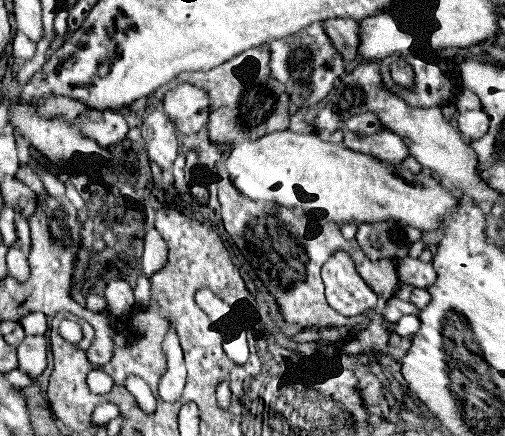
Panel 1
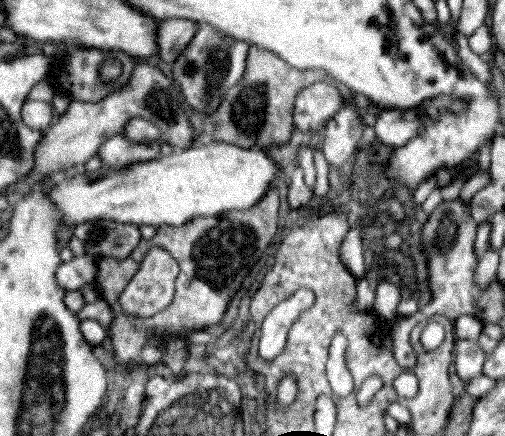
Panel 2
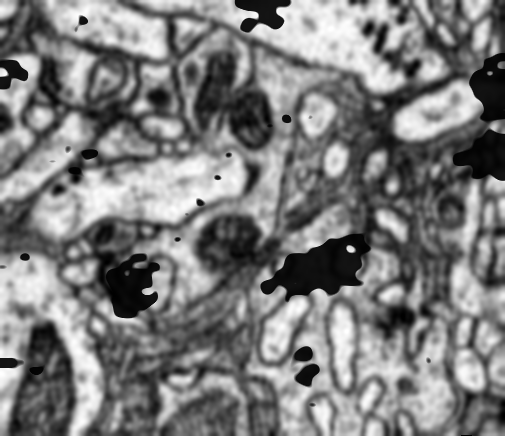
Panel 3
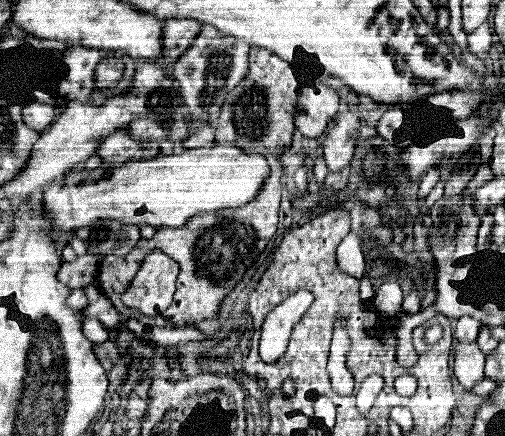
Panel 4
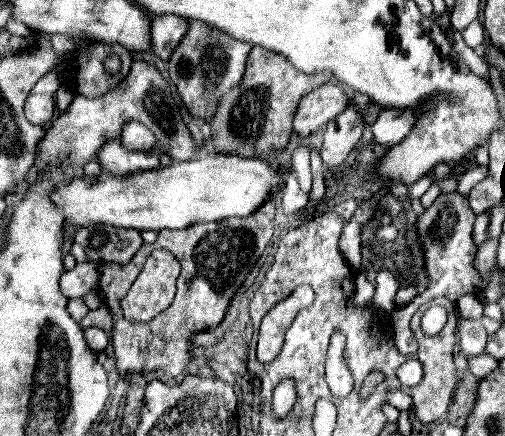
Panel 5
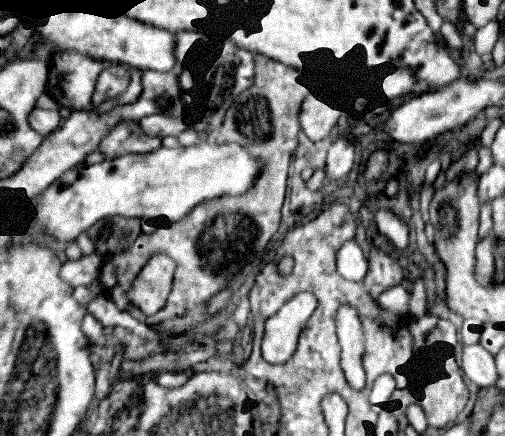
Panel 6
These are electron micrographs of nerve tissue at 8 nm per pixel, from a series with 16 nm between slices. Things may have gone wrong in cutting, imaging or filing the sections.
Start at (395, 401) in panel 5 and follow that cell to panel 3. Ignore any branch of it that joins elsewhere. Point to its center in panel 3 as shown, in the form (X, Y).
(404, 424)

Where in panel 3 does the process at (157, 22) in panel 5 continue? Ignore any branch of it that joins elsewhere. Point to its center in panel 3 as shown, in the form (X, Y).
(186, 31)

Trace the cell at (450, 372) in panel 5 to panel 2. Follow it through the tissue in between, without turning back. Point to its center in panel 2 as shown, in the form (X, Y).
(429, 410)

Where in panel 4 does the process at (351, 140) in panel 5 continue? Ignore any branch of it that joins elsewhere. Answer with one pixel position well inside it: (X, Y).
(342, 137)

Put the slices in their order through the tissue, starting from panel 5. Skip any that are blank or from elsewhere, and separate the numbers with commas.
5, 2, 1, 4, 6, 3

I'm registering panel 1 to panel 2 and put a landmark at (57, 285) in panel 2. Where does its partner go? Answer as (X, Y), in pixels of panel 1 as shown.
(436, 283)

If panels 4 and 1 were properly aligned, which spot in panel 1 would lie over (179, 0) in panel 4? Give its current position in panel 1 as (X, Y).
(342, 0)

